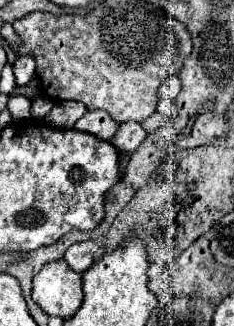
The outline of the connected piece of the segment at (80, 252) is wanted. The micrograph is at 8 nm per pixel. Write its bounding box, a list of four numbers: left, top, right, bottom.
[65,241,97,273]

